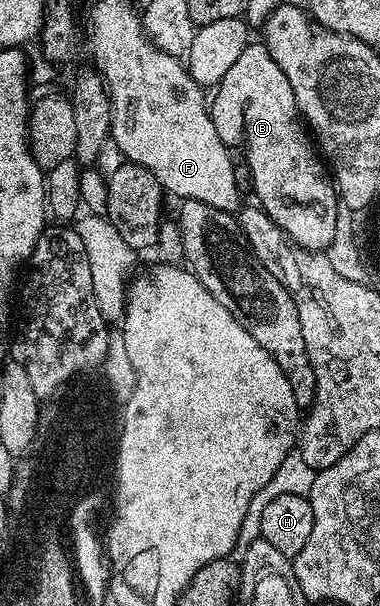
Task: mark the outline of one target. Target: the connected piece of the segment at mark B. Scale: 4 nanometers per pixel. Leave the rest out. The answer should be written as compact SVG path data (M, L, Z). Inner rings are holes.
M256 40L250 41L240 53L239 60L235 61L215 87L215 93L217 95L214 98L212 95L211 98L215 132L219 132L219 140L223 140L226 146L238 146L237 150L244 155L247 164L250 165L251 190L257 193L256 201L266 216L296 246L314 252L328 251L339 223L339 191L310 131L303 125L302 115L297 113L295 92L291 92L291 84L287 84L283 68L279 68L279 64L264 44Z

